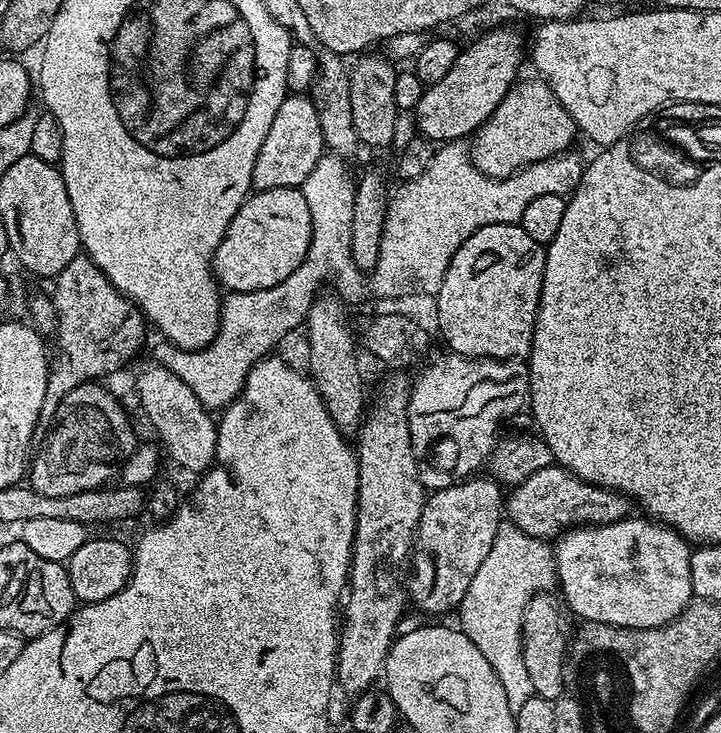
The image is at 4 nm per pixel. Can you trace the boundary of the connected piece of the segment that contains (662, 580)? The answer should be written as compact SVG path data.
M629 518L619 520L613 524L606 526L585 526L582 528L574 528L559 537L554 544L554 555L556 558L556 578L558 581L558 592L564 595L564 600L568 603L567 611L573 612L579 619L584 622L598 622L599 624L609 624L610 626L618 626L619 628L662 628L665 624L669 624L675 616L682 614L682 610L692 603L694 597L692 594L692 583L690 582L690 558L693 549L690 547L689 541L685 540L679 532L675 532L668 525L659 523L651 518Z

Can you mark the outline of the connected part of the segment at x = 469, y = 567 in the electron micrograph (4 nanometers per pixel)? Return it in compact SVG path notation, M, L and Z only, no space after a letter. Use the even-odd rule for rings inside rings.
M465 478L449 488L437 488L427 497L422 518L418 522L416 542L410 557L410 571L406 576L406 596L411 607L412 604L416 607L413 609L417 613L429 617L440 616L443 612L455 613L462 598L466 598L466 590L470 590L474 574L478 574L478 566L482 566L486 554L490 554L490 546L494 546L494 534L498 534L498 526L506 512L506 496L495 479L476 479Z

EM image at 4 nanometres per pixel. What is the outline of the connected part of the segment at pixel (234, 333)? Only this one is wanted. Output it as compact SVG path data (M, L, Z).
M325 154L320 157L318 166L310 170L306 182L302 185L302 191L306 198L306 206L310 206L310 222L312 223L312 241L310 250L304 261L286 278L286 282L278 282L278 286L266 290L254 290L253 292L228 292L223 297L220 305L220 329L214 338L204 348L197 352L185 352L183 348L173 348L171 344L161 343L155 359L178 376L202 402L202 406L209 410L223 410L239 396L244 388L244 380L250 374L250 370L265 356L273 351L272 348L287 332L292 332L296 327L305 323L312 303L325 291L324 280L329 280L336 289L337 297L345 301L356 300L360 296L360 279L362 273L352 263L352 251L350 250L350 222L352 221L352 194L354 191L353 177L348 177L344 169L345 161L335 154Z

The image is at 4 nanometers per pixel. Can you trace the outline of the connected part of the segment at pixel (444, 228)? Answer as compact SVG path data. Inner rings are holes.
M448 142L437 147L430 166L418 178L401 183L400 193L391 197L388 205L388 217L384 223L380 257L376 267L370 273L368 288L376 296L404 296L411 288L425 292L428 298L435 297L436 291L442 286L442 278L448 269L448 261L454 258L458 246L470 238L482 226L491 224L515 224L522 218L522 213L534 198L541 194L558 194L565 198L572 195L582 178L586 164L575 156L575 151L560 152L556 156L546 158L542 162L528 164L525 168L496 180L492 176L482 174L474 165L470 148L464 142Z

